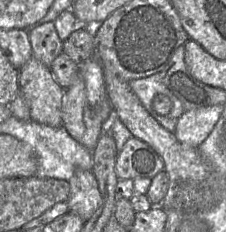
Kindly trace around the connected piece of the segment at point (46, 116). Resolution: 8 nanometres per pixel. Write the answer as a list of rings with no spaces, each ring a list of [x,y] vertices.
[[[32,57],[19,70],[20,94],[30,109],[31,120],[51,127],[62,126],[63,89],[49,67]]]

